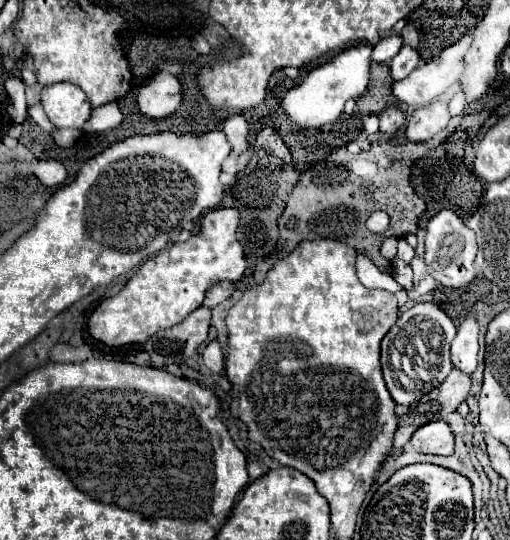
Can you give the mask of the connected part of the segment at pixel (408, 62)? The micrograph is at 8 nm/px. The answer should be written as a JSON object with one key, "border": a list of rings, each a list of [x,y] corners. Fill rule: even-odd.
{"border":[[[404,46],[390,62],[390,72],[394,80],[406,78],[418,64],[418,52],[412,46]]]}

